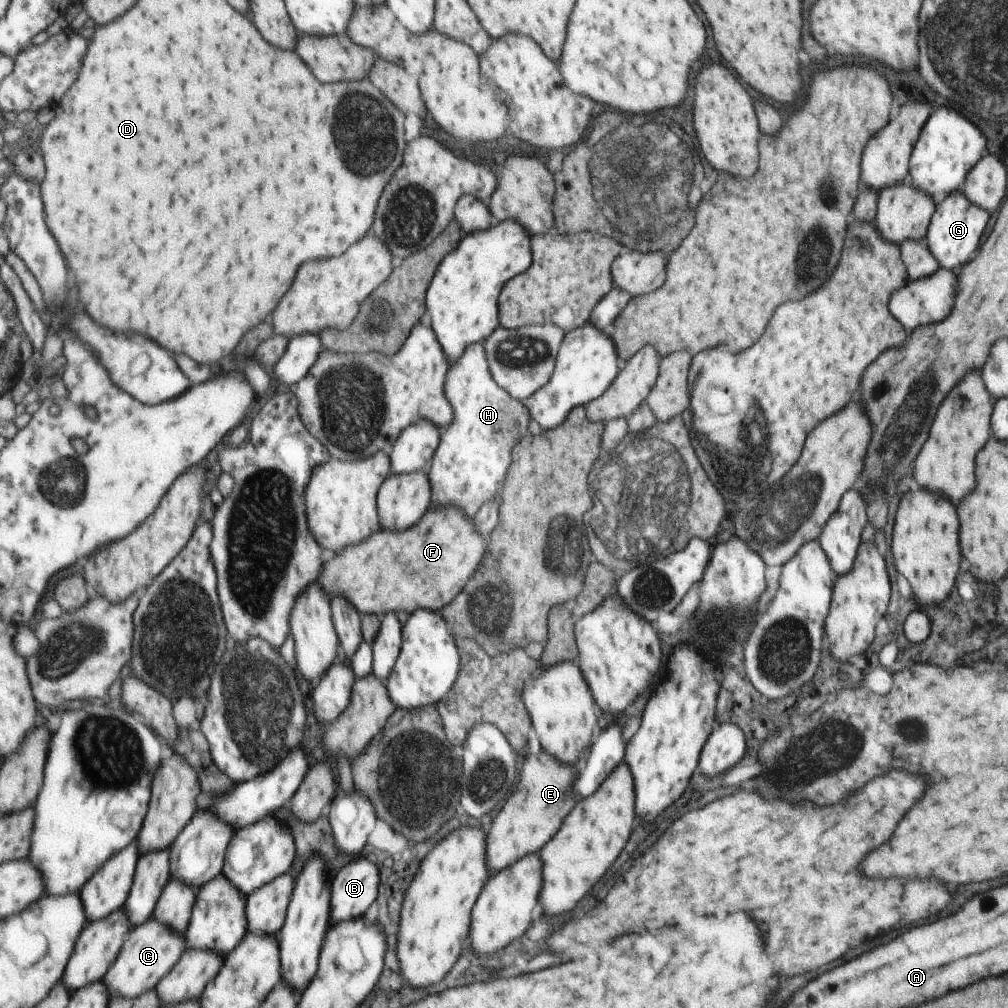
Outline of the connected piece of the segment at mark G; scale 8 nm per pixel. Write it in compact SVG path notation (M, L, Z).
M960 190L952 192L951 195L936 204L923 240L927 250L931 252L931 256L937 260L939 268L955 270L959 264L965 264L971 258L975 248L979 246L987 218L989 218L987 212L979 210L977 204L972 204Z

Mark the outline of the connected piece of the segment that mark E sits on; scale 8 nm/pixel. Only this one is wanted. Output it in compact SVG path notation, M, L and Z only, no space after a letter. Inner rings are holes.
M545 750L524 755L519 782L500 808L494 811L486 834L486 863L491 872L503 871L524 856L538 852L556 834L578 801L577 775L575 764L561 764Z

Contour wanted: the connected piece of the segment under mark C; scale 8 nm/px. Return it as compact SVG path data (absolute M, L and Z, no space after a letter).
M153 917L145 924L132 929L127 942L121 948L117 962L107 972L103 982L109 986L112 998L115 996L139 998L144 992L156 988L165 975L168 975L177 966L188 949L187 936L181 936L181 932L173 932L169 924L163 924L161 920Z

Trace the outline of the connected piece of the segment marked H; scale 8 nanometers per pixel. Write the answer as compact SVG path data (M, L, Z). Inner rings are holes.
M483 343L472 344L459 359L451 362L445 393L454 410L451 426L440 432L439 442L429 466L432 502L428 508L451 504L465 516L475 513L493 498L511 464L511 448L527 434L527 406L501 390L489 372Z

